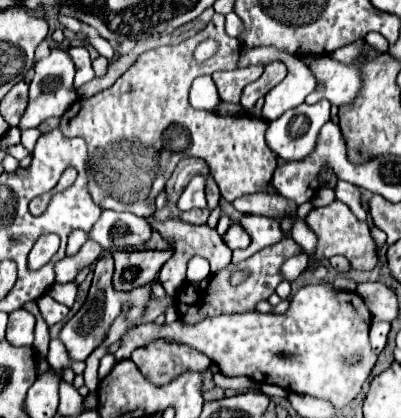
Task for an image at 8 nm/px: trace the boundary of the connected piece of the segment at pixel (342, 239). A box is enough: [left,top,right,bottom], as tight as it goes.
[304,200,378,270]

